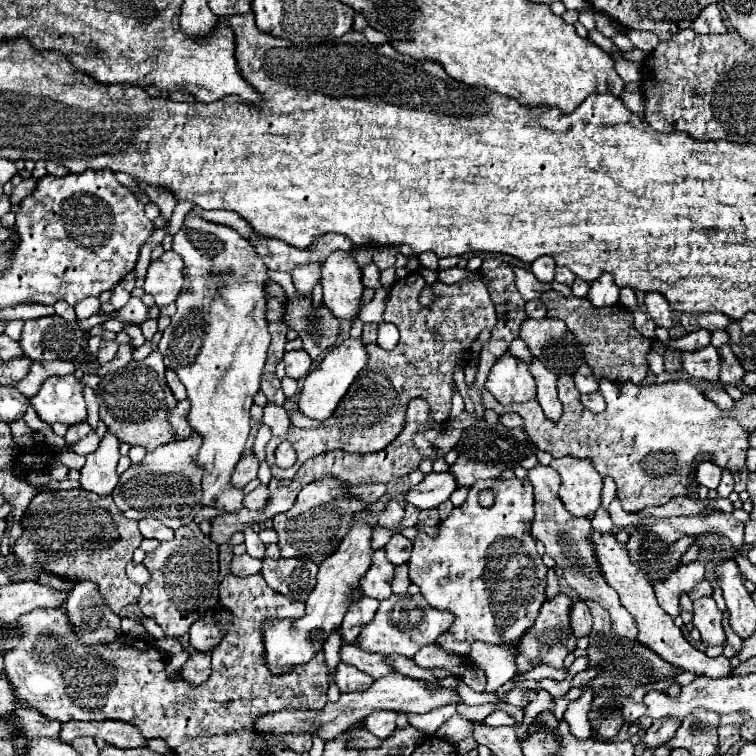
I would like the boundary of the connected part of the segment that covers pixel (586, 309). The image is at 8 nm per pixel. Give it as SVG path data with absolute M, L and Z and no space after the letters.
M555 291L545 293L543 303L549 309L549 317L553 319L561 319L565 321L565 325L569 327L569 331L579 337L581 345L583 345L583 355L585 355L585 363L593 369L593 375L599 379L609 379L609 381L631 381L635 385L639 385L647 371L647 353L651 351L651 339L639 335L637 331L633 331L633 313L627 311L621 305L615 307L603 307L597 309L589 303L589 299L581 299L575 295L563 297Z

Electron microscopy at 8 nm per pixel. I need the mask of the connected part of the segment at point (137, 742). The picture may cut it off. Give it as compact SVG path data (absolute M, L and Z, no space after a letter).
M69 721L61 725L61 733L59 733L61 741L71 743L77 737L103 737L109 745L115 745L121 749L143 747L147 741L141 735L141 731L137 731L137 727L121 721L97 721L97 723Z

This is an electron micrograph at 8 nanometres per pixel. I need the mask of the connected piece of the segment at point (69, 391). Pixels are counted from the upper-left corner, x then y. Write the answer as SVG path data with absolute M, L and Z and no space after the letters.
M75 375L49 377L39 393L31 399L39 419L45 423L65 423L75 425L87 419L87 407L83 399L83 385Z

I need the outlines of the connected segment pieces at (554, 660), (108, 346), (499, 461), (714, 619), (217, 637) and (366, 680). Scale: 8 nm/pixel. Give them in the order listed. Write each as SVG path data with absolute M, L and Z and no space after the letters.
M559 593L555 599L543 603L535 625L533 625L533 627L521 637L521 641L517 643L517 649L519 649L519 655L517 655L519 673L531 671L531 667L533 667L531 663L535 661L535 657L539 657L545 665L551 665L551 667L561 669L561 667L563 667L563 659L577 649L577 637L573 635L571 625L569 625L571 605L573 605L573 599L567 597L565 593Z
M101 341L99 351L97 351L97 361L101 365L107 363L107 361L111 361L115 357L115 353L117 353L117 347L119 347L117 341Z
M477 421L473 427L469 427L469 431L465 431L465 435L461 435L457 443L457 453L459 457L449 471L453 471L457 487L471 487L479 479L495 479L505 469L513 469L527 455L535 453L535 445L523 429L507 429L501 423L491 425L487 421Z
M711 597L693 599L693 609L695 609L693 623L701 631L701 641L705 643L705 647L725 645L725 633L723 633L723 625L721 625L721 611L717 609L715 601Z
M217 611L213 617L203 617L197 623L191 625L189 631L189 643L199 651L199 653L209 653L213 651L221 639L227 633L229 627L229 611Z
M339 663L337 673L335 673L335 679L337 679L337 685L339 685L341 693L365 691L375 681L371 675L365 675L363 671L357 671L357 667L345 665L345 663Z

